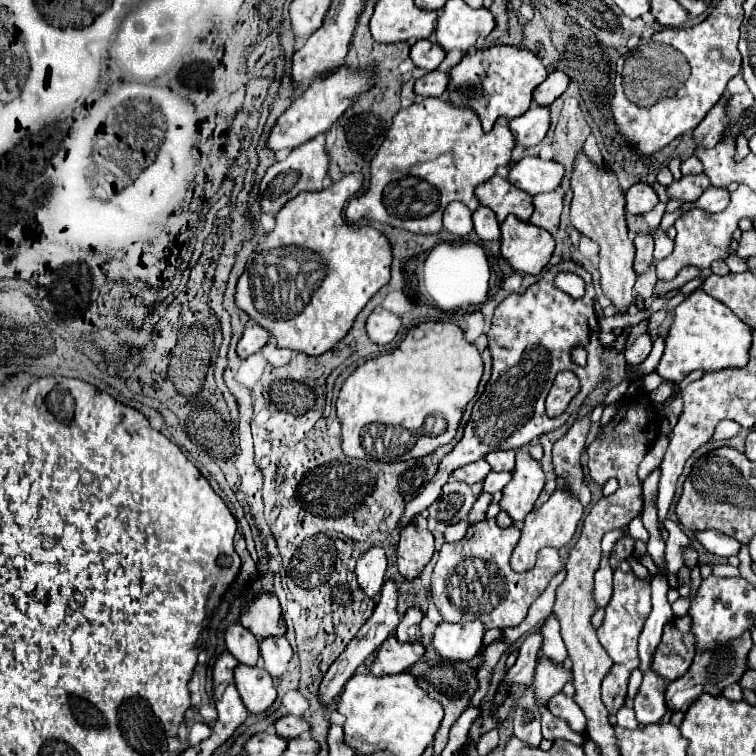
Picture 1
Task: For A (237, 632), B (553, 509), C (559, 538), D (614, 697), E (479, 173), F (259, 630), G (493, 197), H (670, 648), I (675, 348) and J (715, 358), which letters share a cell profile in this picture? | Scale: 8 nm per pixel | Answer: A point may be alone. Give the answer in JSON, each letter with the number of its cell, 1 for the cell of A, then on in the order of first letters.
{"A":1,"B":2,"C":2,"D":3,"E":4,"F":5,"G":6,"H":7,"I":8,"J":8}

